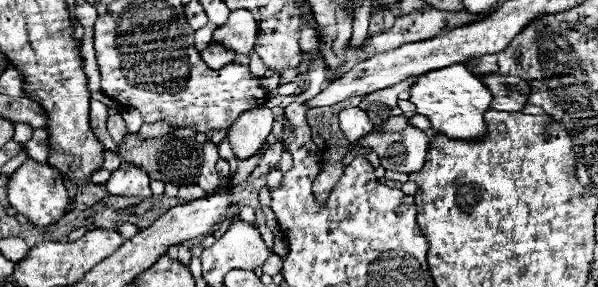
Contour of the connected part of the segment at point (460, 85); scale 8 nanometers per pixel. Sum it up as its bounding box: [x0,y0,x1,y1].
[410,63,492,140]

